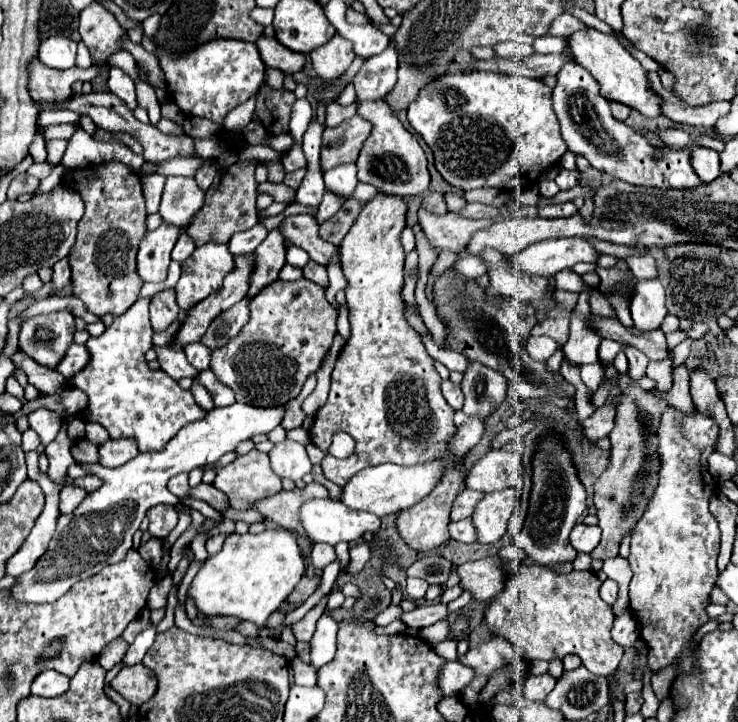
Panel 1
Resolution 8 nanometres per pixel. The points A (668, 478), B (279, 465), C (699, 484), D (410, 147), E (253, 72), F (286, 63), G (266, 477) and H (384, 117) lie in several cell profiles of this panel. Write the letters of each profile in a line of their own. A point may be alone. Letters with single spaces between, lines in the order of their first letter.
A C
B
D H
E
F
G

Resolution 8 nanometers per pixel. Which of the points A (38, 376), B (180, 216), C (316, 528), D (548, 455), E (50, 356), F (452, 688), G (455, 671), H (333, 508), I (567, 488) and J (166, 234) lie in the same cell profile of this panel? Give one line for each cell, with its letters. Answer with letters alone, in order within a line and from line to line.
A
B
C H
D I
E
F G
J

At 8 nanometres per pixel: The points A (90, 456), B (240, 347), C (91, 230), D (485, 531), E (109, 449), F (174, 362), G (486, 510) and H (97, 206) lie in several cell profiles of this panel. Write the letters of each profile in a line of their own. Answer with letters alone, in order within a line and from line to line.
A
B
C H
D G
E
F

